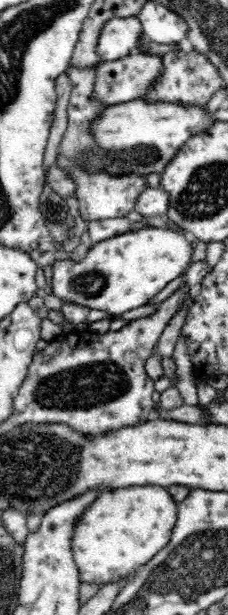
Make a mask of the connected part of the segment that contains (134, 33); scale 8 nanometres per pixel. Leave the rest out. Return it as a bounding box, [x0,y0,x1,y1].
[96,16,142,61]

